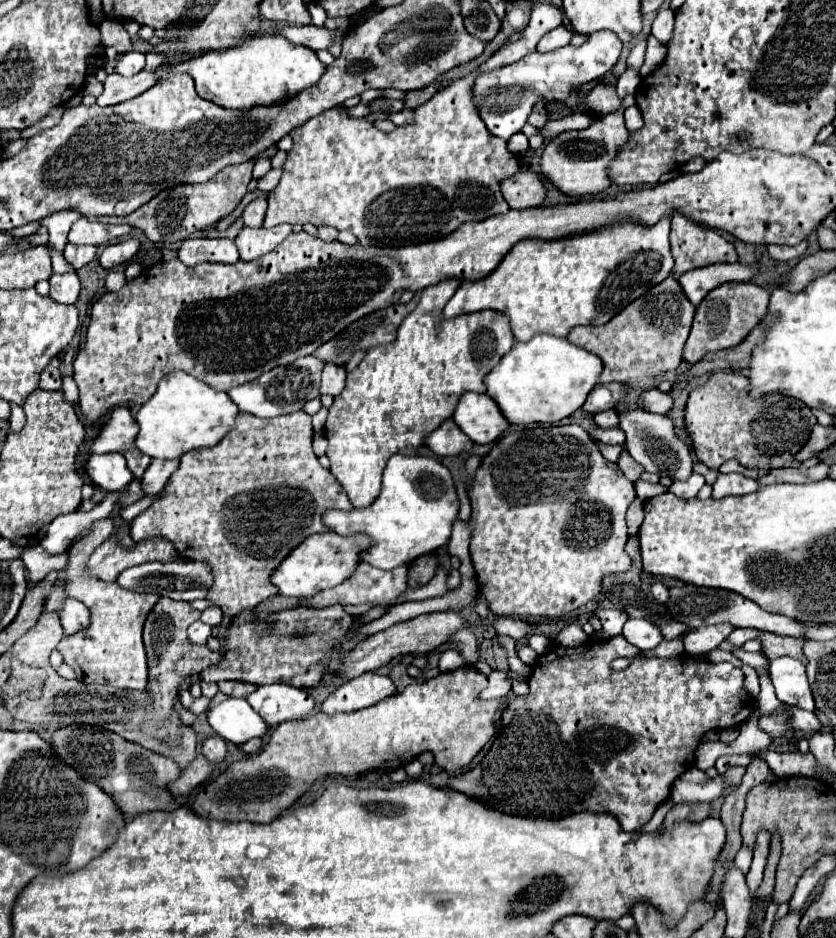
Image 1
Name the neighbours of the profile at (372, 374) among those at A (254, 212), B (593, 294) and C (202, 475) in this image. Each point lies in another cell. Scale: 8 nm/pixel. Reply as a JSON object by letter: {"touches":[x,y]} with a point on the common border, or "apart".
{"A":"apart","B":{"touches":[477,311]},"C":{"touches":[342,486]}}

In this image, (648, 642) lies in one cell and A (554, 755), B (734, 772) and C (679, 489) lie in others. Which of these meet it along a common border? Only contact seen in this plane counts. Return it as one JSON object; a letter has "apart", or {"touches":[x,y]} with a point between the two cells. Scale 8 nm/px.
{"A":{"touches":[631,643]},"B":"apart","C":"apart"}

